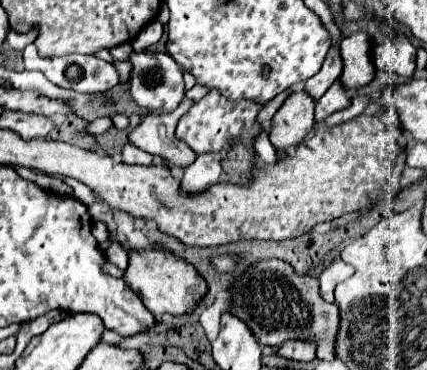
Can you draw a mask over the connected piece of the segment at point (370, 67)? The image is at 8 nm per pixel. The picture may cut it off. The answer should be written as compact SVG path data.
M355 33L345 37L339 45L343 57L343 73L339 83L345 89L361 89L375 77L375 65L371 59L371 39L367 33Z

